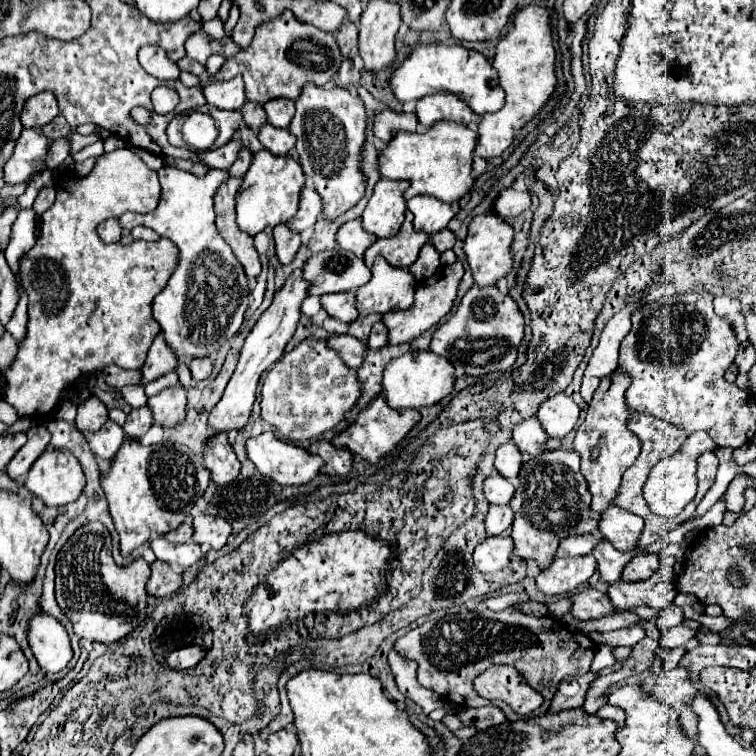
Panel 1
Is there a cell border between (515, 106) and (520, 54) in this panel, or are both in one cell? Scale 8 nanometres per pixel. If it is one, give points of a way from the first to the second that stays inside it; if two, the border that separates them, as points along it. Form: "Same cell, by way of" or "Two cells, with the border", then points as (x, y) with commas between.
Same cell, by way of (515, 84)

